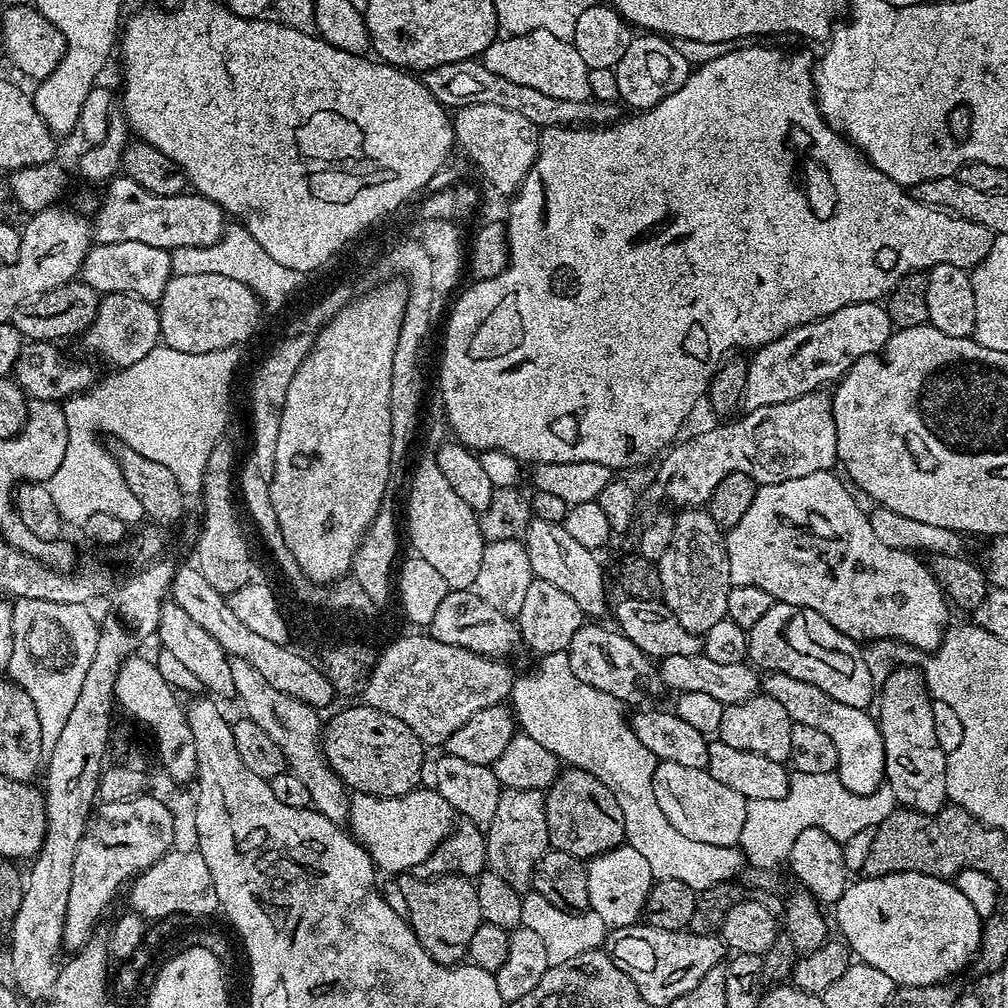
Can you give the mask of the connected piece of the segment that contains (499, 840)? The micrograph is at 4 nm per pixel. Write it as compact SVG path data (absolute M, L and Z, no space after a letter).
M504 788L498 798L494 818L486 828L487 869L503 878L514 890L525 893L532 883L535 864L549 849L549 828L546 826L544 792Z

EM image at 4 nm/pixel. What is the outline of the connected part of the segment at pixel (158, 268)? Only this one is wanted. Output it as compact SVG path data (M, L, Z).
M146 242L93 243L80 267L79 279L101 294L130 294L158 302L173 275L172 252L167 248L146 246Z

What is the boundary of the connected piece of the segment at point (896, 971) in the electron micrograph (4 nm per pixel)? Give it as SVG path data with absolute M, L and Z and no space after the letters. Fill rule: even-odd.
M887 871L882 876L870 876L860 878L860 881L849 883L845 892L839 901L834 905L836 911L836 924L840 927L839 935L842 937L843 943L847 944L851 955L855 957L859 963L874 966L874 970L882 970L882 974L886 974L886 978L892 980L893 985L903 986L905 988L931 988L938 984L951 981L951 976L955 972L960 972L968 963L973 963L974 957L980 951L980 934L982 931L982 917L976 913L974 906L970 906L962 895L962 890L958 890L955 883L951 879L941 878L939 876L931 876L930 874L922 874L921 872L890 872Z

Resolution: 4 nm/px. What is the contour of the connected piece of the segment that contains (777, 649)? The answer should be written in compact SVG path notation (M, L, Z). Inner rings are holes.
M774 602L759 622L747 629L748 660L765 673L781 672L818 686L847 706L867 709L874 700L874 683L863 657L863 647L842 634L822 614L809 608Z

